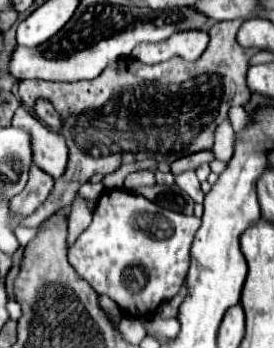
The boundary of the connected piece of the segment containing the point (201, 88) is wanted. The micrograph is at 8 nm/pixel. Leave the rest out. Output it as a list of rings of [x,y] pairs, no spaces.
[[[235,18],[235,20],[213,24],[211,28],[219,28],[219,30],[209,32],[209,38],[211,38],[209,46],[203,52],[203,56],[195,62],[171,58],[167,62],[147,66],[135,58],[119,58],[111,62],[97,78],[89,82],[65,84],[65,82],[45,82],[45,80],[21,80],[19,82],[21,104],[25,108],[33,108],[33,98],[41,96],[49,100],[61,116],[59,134],[67,140],[67,148],[69,148],[67,170],[55,180],[55,186],[51,194],[47,196],[47,200],[31,216],[27,216],[21,222],[21,226],[37,228],[43,220],[51,216],[51,212],[57,212],[63,206],[69,206],[73,198],[77,196],[79,186],[87,182],[95,172],[109,174],[109,172],[115,172],[121,164],[129,164],[135,160],[145,160],[145,158],[155,158],[157,162],[171,164],[173,160],[181,156],[209,150],[213,132],[227,118],[227,110],[235,104],[243,106],[251,96],[245,76],[249,70],[249,60],[258,50],[241,48],[235,40],[237,28],[245,20],[247,18]]]

